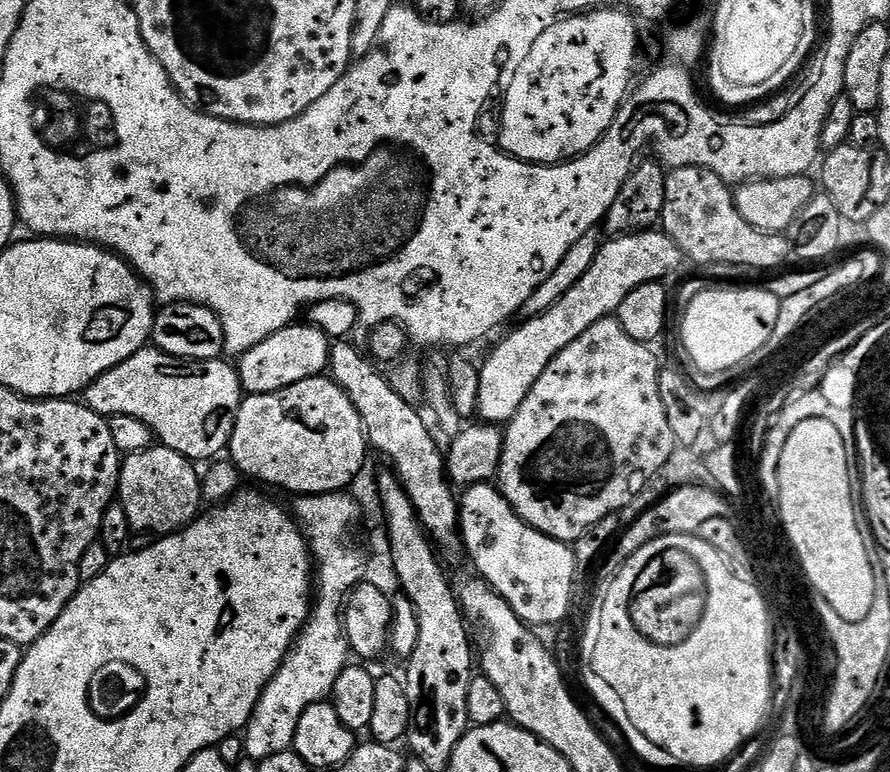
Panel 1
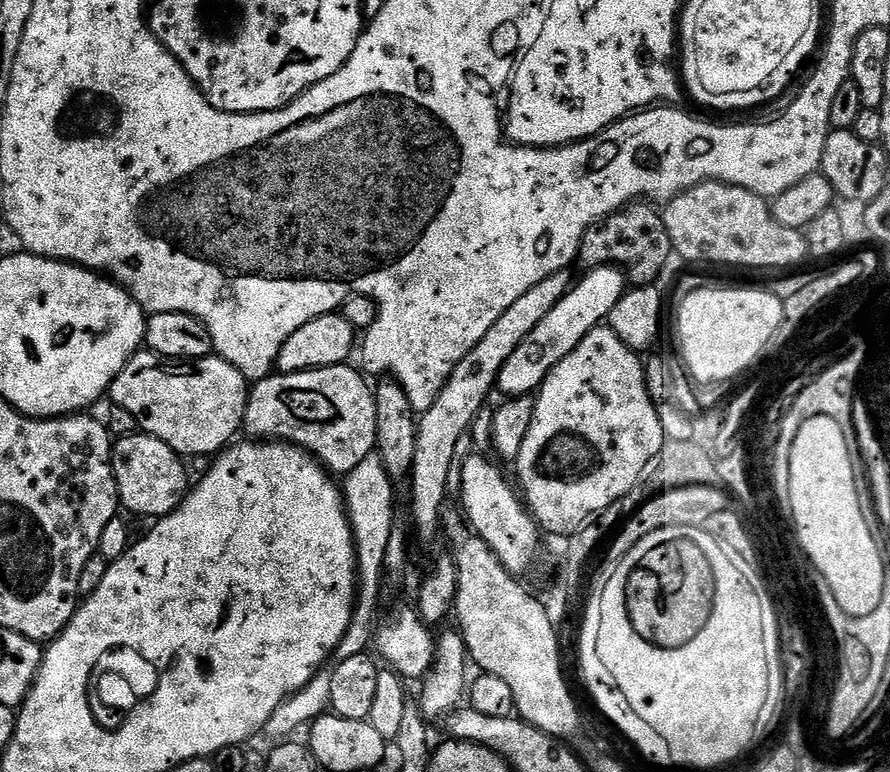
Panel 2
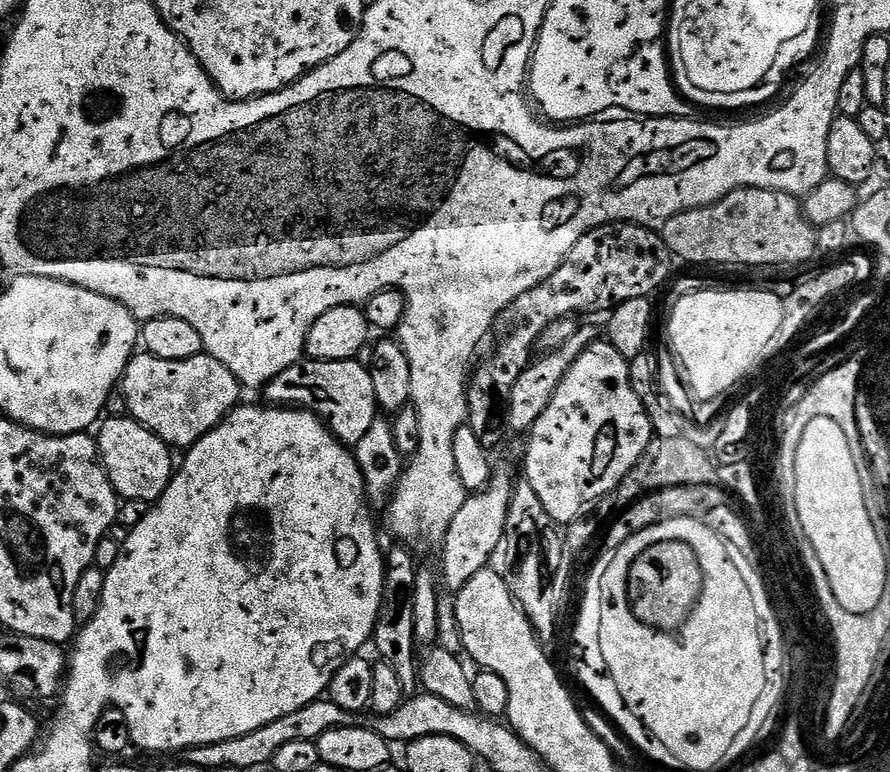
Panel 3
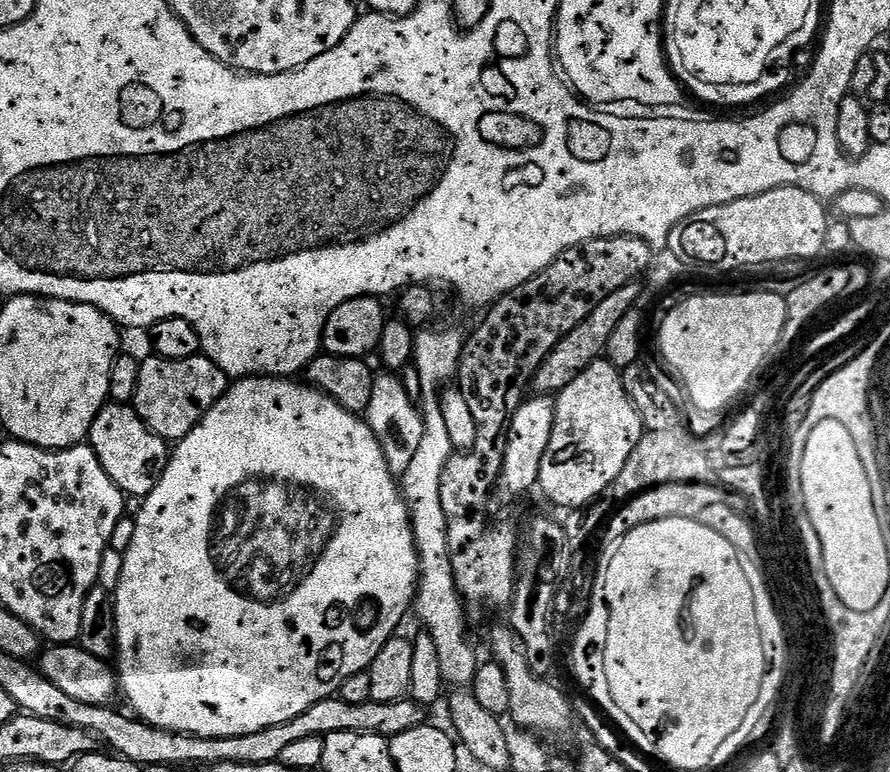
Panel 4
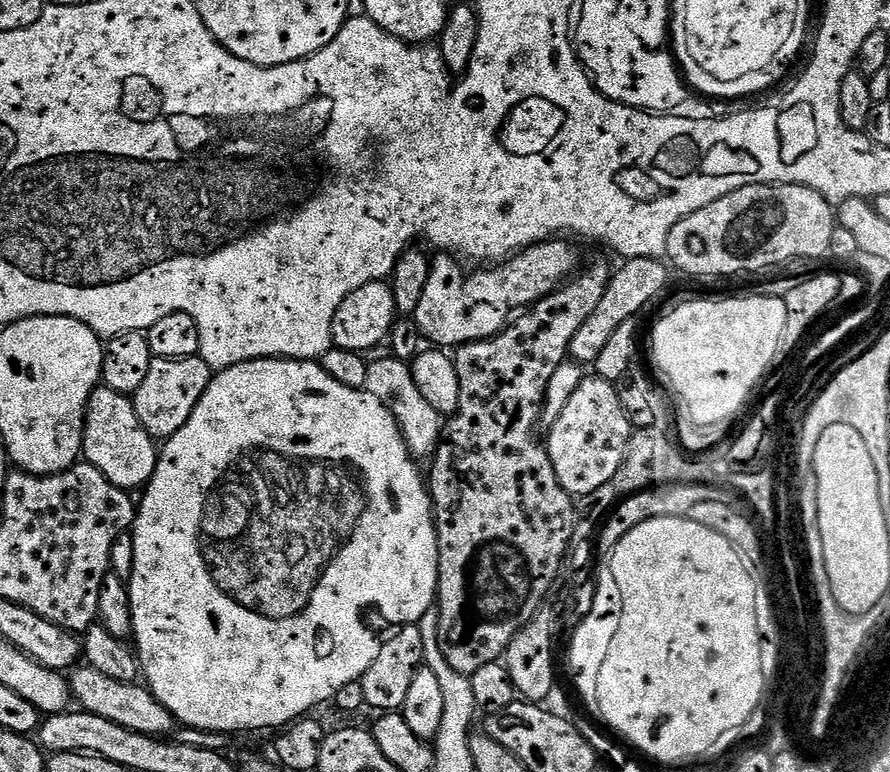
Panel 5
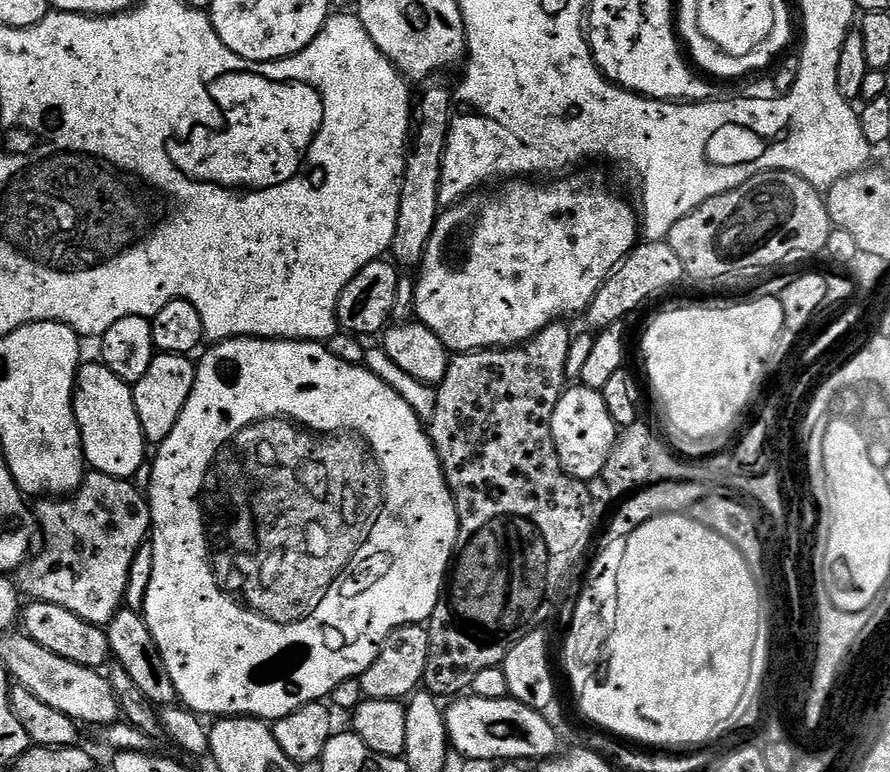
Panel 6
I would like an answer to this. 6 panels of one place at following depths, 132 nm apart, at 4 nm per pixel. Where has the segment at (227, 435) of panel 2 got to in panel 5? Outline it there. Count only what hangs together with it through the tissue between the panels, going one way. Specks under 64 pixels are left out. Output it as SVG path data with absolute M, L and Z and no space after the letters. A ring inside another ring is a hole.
M200 355L177 360L153 359L142 386L138 386L134 394L138 422L157 442L166 441L178 434L178 430L186 426L186 418L194 414L194 406L198 406L213 375L213 369L209 368Z

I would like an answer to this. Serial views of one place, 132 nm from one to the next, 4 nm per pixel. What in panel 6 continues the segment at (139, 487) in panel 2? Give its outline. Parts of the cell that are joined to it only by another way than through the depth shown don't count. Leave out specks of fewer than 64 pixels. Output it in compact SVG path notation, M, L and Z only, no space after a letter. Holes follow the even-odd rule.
M102 362L81 363L76 371L76 388L72 391L74 418L82 434L84 458L89 469L128 480L144 464L146 441L138 410L134 410L132 385L127 384Z

